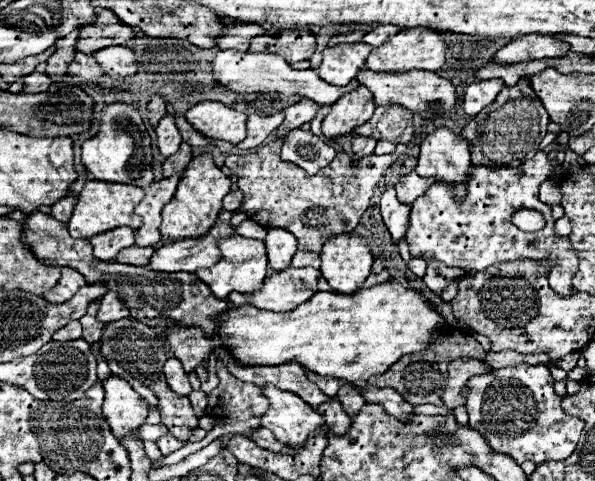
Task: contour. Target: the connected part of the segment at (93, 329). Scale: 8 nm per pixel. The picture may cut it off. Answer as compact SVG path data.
M92 302L90 308L88 308L88 312L86 312L86 316L80 320L80 324L82 324L82 328L84 328L84 336L82 336L82 338L84 338L86 342L90 342L90 344L94 344L94 342L100 340L102 330L104 330L104 326L106 326L104 322L96 320L98 308L100 308L100 304L98 304L98 302Z

